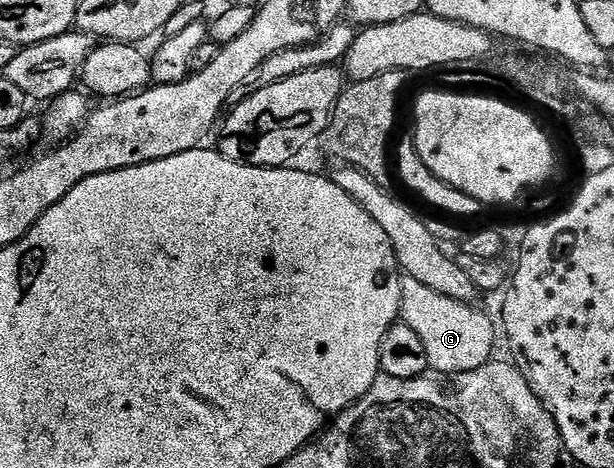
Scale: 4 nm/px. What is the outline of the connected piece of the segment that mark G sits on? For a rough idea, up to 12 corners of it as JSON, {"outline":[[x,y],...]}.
{"outline":[[401,274],[400,319],[437,375],[493,362],[479,306]]}

